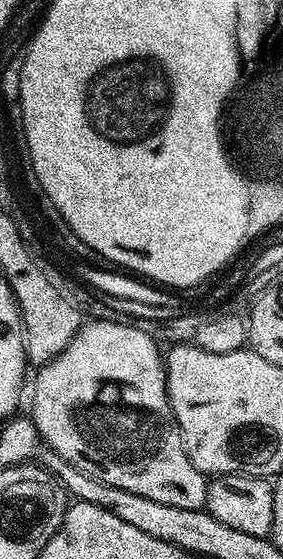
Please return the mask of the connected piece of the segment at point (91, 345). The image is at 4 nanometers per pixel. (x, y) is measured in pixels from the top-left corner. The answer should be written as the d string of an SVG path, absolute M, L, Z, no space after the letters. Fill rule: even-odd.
M93 320L94 322L85 321L81 325L79 332L74 336L74 340L70 340L70 344L66 347L59 356L55 358L53 362L47 362L45 366L39 367L38 373L40 375L36 378L36 387L32 390L32 411L30 411L30 417L34 425L38 428L41 439L46 443L47 449L53 450L58 456L65 458L70 464L74 464L74 468L78 468L83 472L83 474L89 474L92 478L98 479L100 482L105 482L110 484L114 488L122 488L126 492L138 492L138 496L150 496L150 500L158 500L158 504L174 504L174 508L194 508L195 510L201 509L208 501L208 482L206 481L206 475L203 474L198 468L194 468L194 464L190 460L190 456L186 452L184 447L184 441L180 435L180 425L176 423L176 417L172 411L172 405L168 399L168 376L166 373L166 362L162 357L162 350L160 354L160 346L158 342L152 338L150 335L147 335L146 332L139 329L136 324L126 324L118 323L113 321L101 321Z

